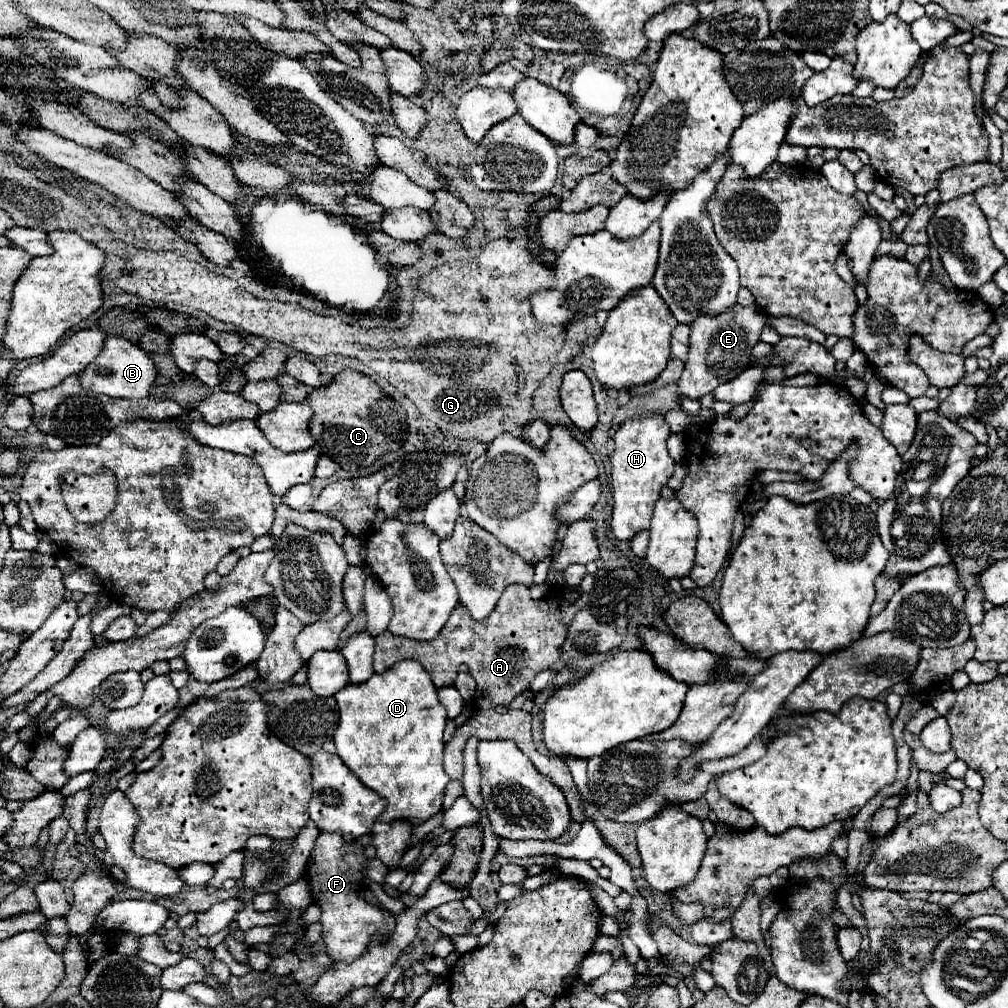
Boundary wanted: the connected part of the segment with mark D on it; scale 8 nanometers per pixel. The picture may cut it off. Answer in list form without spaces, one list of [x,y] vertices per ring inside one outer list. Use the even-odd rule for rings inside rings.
[[[401,661],[401,663],[395,663],[391,669],[387,669],[385,673],[375,673],[371,679],[367,679],[365,683],[359,683],[359,685],[347,685],[343,687],[343,691],[337,693],[337,705],[339,705],[339,713],[341,713],[341,719],[339,719],[339,727],[333,735],[335,739],[335,745],[337,745],[337,755],[343,759],[343,763],[361,779],[361,783],[373,791],[377,791],[379,797],[387,799],[391,803],[391,807],[387,807],[381,815],[379,815],[379,821],[391,821],[391,819],[411,819],[411,823],[415,825],[421,825],[425,823],[431,815],[439,813],[441,811],[441,799],[443,799],[443,791],[445,791],[445,785],[449,783],[447,779],[447,773],[443,771],[443,749],[445,749],[445,743],[443,743],[443,731],[445,731],[445,725],[447,725],[447,713],[443,711],[443,707],[439,705],[437,701],[437,689],[435,685],[431,683],[431,677],[427,675],[427,671],[417,663],[417,661]]]

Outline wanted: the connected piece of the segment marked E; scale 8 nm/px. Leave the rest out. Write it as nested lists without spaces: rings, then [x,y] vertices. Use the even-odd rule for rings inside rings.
[[[755,303],[749,307],[735,305],[717,315],[699,315],[699,319],[691,323],[689,355],[685,361],[685,371],[679,379],[681,395],[701,399],[705,393],[713,391],[717,385],[725,383],[727,379],[733,379],[739,371],[743,371],[751,363],[751,349],[757,345],[765,321],[767,315],[759,311]]]

